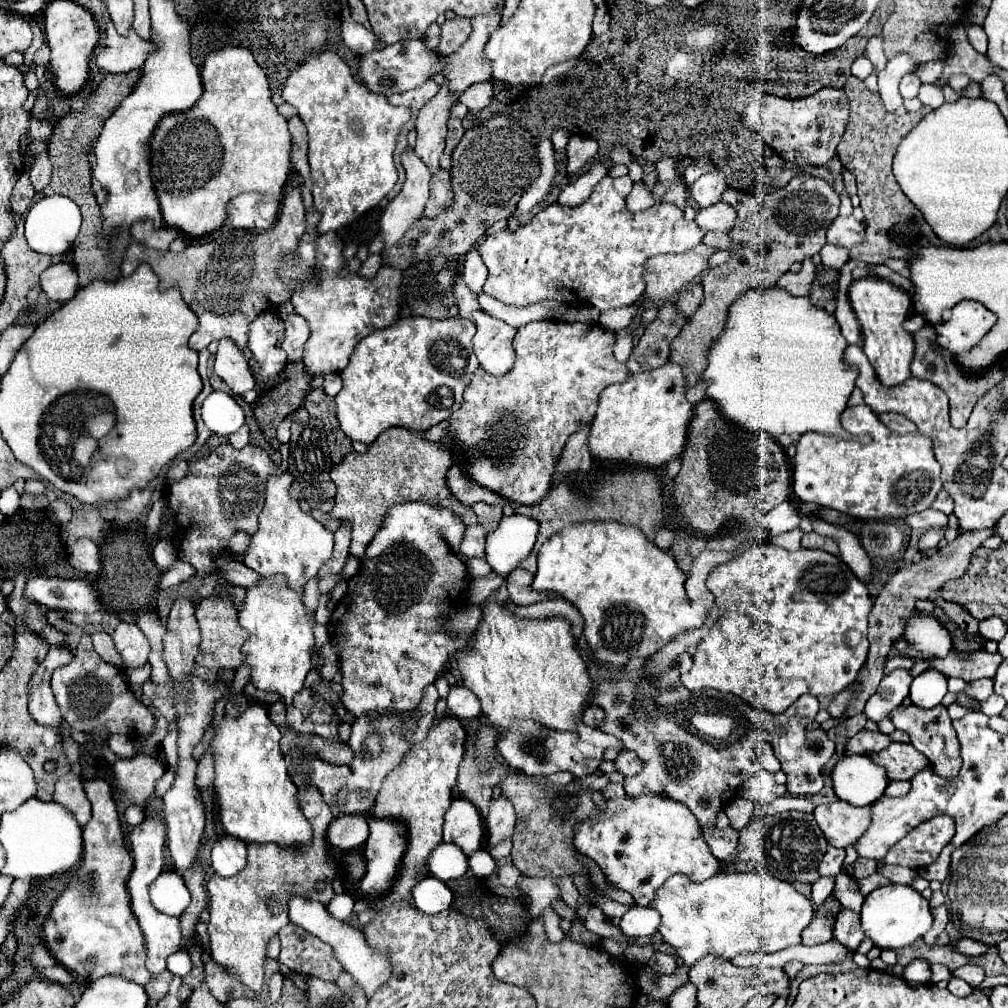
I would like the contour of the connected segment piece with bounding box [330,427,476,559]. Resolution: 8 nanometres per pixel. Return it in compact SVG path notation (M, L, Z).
M392 427L386 433L382 433L364 455L360 453L350 453L342 463L338 463L332 469L332 481L336 483L336 505L330 511L332 517L336 519L346 519L352 521L352 545L350 545L350 555L354 557L362 557L366 545L372 541L372 537L376 535L376 531L382 527L382 517L386 515L388 507L392 507L394 503L402 503L402 501L426 501L438 507L446 507L452 509L454 513L458 513L462 517L462 521L466 525L476 523L476 515L472 511L470 505L458 503L458 499L454 499L454 495L450 495L450 489L446 487L446 471L454 465L454 451L442 443L432 443L426 437L426 431L412 431L406 427Z

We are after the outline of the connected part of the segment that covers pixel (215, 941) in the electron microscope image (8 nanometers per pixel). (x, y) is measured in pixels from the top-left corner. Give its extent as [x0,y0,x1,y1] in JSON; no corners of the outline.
[206,785,338,993]

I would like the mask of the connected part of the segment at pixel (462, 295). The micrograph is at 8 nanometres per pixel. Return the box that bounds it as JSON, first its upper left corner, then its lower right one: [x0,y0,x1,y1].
[454,278,480,320]

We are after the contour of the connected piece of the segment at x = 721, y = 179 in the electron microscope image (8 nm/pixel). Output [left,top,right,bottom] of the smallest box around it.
[690,165,728,207]

